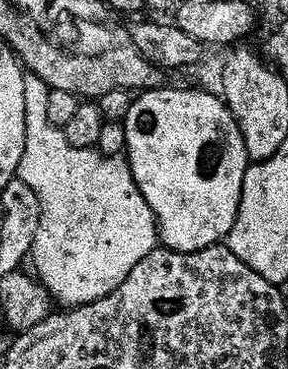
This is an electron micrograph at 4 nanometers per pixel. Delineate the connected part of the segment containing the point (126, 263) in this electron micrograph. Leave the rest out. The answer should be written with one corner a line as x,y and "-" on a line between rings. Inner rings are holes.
32,74
26,75
26,84
24,85
26,140
24,141
24,151
20,157
17,178
22,179
24,185
28,185
32,189
34,199
38,203
38,221
34,229
34,241
32,244
32,263
34,259
35,269
33,268
33,270
36,272
36,278
38,282
45,287
51,300
53,300
55,304
63,303
61,305
63,308
73,309
76,307
83,307
89,303
95,303
104,297
108,297
124,282
124,280
126,280
128,273
132,273
134,266
136,266
144,257
148,257
150,252
159,246
160,240
158,237
158,225
154,222
152,209
148,209
148,205
144,201
144,197
136,185
136,181
130,172
129,163
126,162
125,158
99,154
97,150
89,147
76,149
72,146
66,140
65,130
60,127
53,127
48,121
48,97
50,96
50,93
51,90
46,86
46,83
40,81

